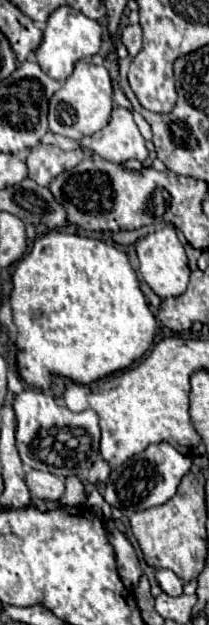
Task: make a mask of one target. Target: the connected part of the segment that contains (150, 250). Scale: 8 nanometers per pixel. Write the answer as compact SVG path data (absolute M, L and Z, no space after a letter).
M167 224L161 230L155 230L153 234L137 240L135 244L137 258L139 258L139 272L141 278L151 286L151 290L159 298L169 298L169 296L179 296L185 292L189 284L189 264L187 264L187 254L183 244L177 238L175 226Z

